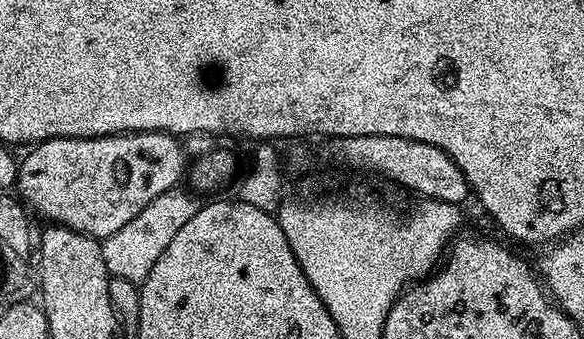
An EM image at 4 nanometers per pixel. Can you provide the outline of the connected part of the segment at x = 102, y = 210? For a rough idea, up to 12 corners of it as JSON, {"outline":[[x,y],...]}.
{"outline":[[160,132],[40,142],[16,194],[101,240],[183,181]]}

